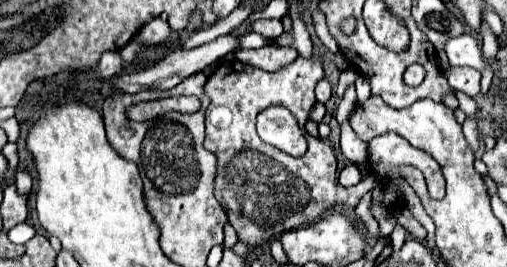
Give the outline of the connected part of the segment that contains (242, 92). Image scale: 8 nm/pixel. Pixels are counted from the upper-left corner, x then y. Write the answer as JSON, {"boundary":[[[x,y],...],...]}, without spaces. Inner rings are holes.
{"boundary":[[[315,50],[313,54],[315,56],[311,60],[299,56],[293,64],[273,74],[239,60],[229,60],[219,64],[207,78],[209,106],[205,119],[205,148],[217,156],[217,174],[213,184],[215,198],[225,208],[239,242],[247,244],[251,250],[267,244],[271,238],[279,238],[283,232],[311,224],[337,204],[357,206],[365,193],[378,186],[373,173],[350,188],[339,186],[337,156],[329,144],[309,136],[307,132],[305,138],[309,148],[301,158],[291,158],[277,148],[265,148],[259,144],[255,118],[269,106],[285,106],[297,118],[301,130],[305,130],[309,112],[317,102],[315,84],[325,76],[321,52]],[[217,106],[225,106],[233,112],[233,122],[220,126],[212,124],[210,112]]]}

